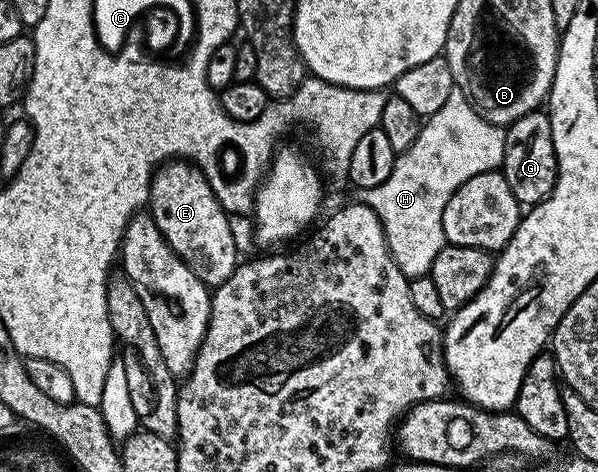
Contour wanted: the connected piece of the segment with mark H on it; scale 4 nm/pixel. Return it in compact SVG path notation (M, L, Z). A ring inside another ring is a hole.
M455 87L453 94L437 110L437 114L426 117L425 123L417 134L417 142L409 146L409 150L398 153L393 166L393 174L381 182L381 186L364 188L361 192L362 203L367 204L381 218L383 233L391 251L391 257L397 262L401 274L408 278L425 276L430 273L433 258L441 254L445 243L443 238L443 215L445 206L449 206L449 198L469 178L477 178L477 174L496 171L503 163L505 154L505 131L498 124L490 124L482 116L475 105L467 99L461 89Z

